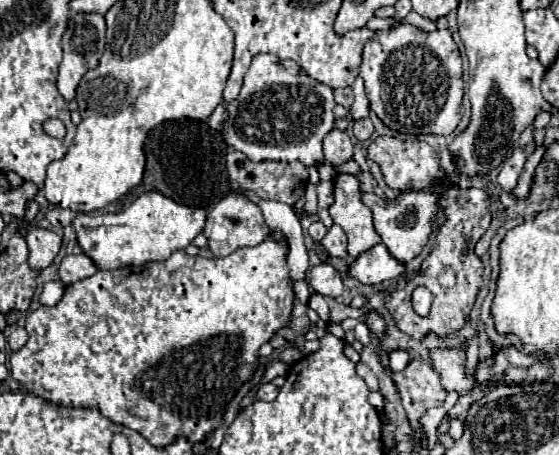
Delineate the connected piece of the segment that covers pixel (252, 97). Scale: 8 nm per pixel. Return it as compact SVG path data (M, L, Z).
M259 53L253 57L245 75L241 93L229 103L229 119L221 125L225 143L235 151L245 153L251 161L301 161L303 165L315 165L321 181L331 181L335 169L323 159L323 137L333 129L333 89L303 75L297 63L291 59L279 59L277 55Z

